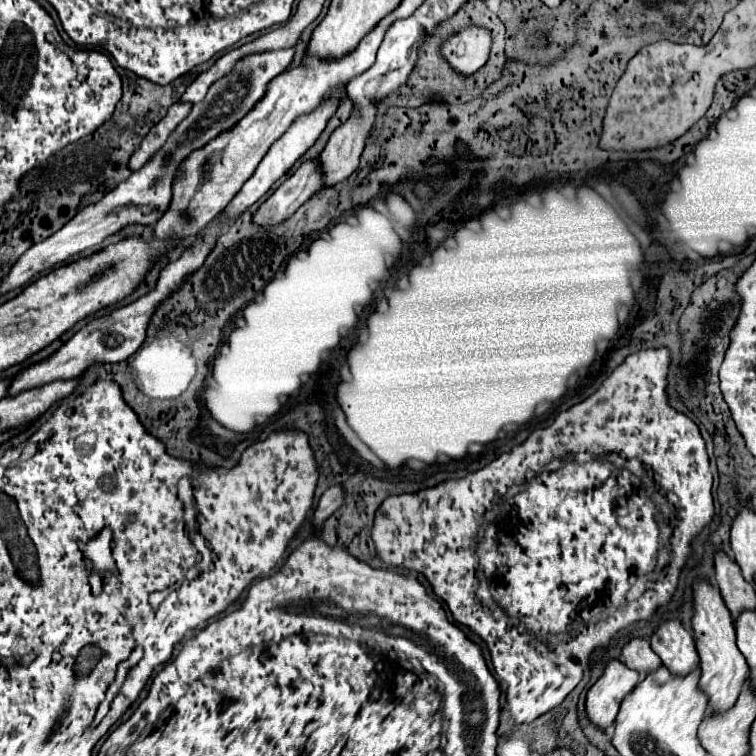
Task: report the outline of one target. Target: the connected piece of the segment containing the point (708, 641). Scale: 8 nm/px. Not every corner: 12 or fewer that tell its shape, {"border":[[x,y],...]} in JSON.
{"border":[[694,589],[692,629],[708,713],[736,703],[748,663],[720,593]]}

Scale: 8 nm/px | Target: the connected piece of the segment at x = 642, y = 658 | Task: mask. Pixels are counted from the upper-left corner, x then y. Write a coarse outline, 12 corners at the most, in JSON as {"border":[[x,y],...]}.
{"border":[[632,639],[622,659],[640,677],[662,663],[648,639]]}

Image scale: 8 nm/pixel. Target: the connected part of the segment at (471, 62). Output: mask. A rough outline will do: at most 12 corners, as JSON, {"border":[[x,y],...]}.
{"border":[[470,27],[444,43],[444,57],[462,75],[490,53],[490,33]]}

